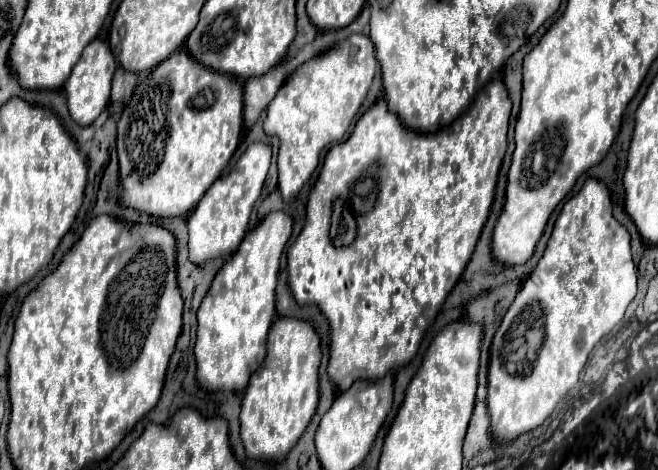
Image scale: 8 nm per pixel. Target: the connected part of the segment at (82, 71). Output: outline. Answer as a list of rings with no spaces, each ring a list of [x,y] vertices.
[[[93,40],[85,46],[79,62],[75,64],[69,80],[65,82],[65,94],[67,94],[67,106],[71,112],[71,118],[81,124],[89,126],[109,104],[109,94],[111,94],[111,78],[117,70],[117,60],[111,54],[111,48],[105,40]]]

